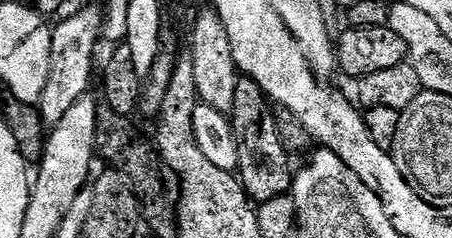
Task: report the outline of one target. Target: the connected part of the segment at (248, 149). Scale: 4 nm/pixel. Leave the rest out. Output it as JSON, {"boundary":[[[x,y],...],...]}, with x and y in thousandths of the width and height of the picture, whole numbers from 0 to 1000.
{"boundary":[[[531,324],[522,340],[522,391],[509,504],[527,618],[527,748],[542,811],[560,857],[573,861],[606,828],[648,798],[648,655],[628,618],[615,559],[615,508],[608,504],[606,437],[564,336]]]}

